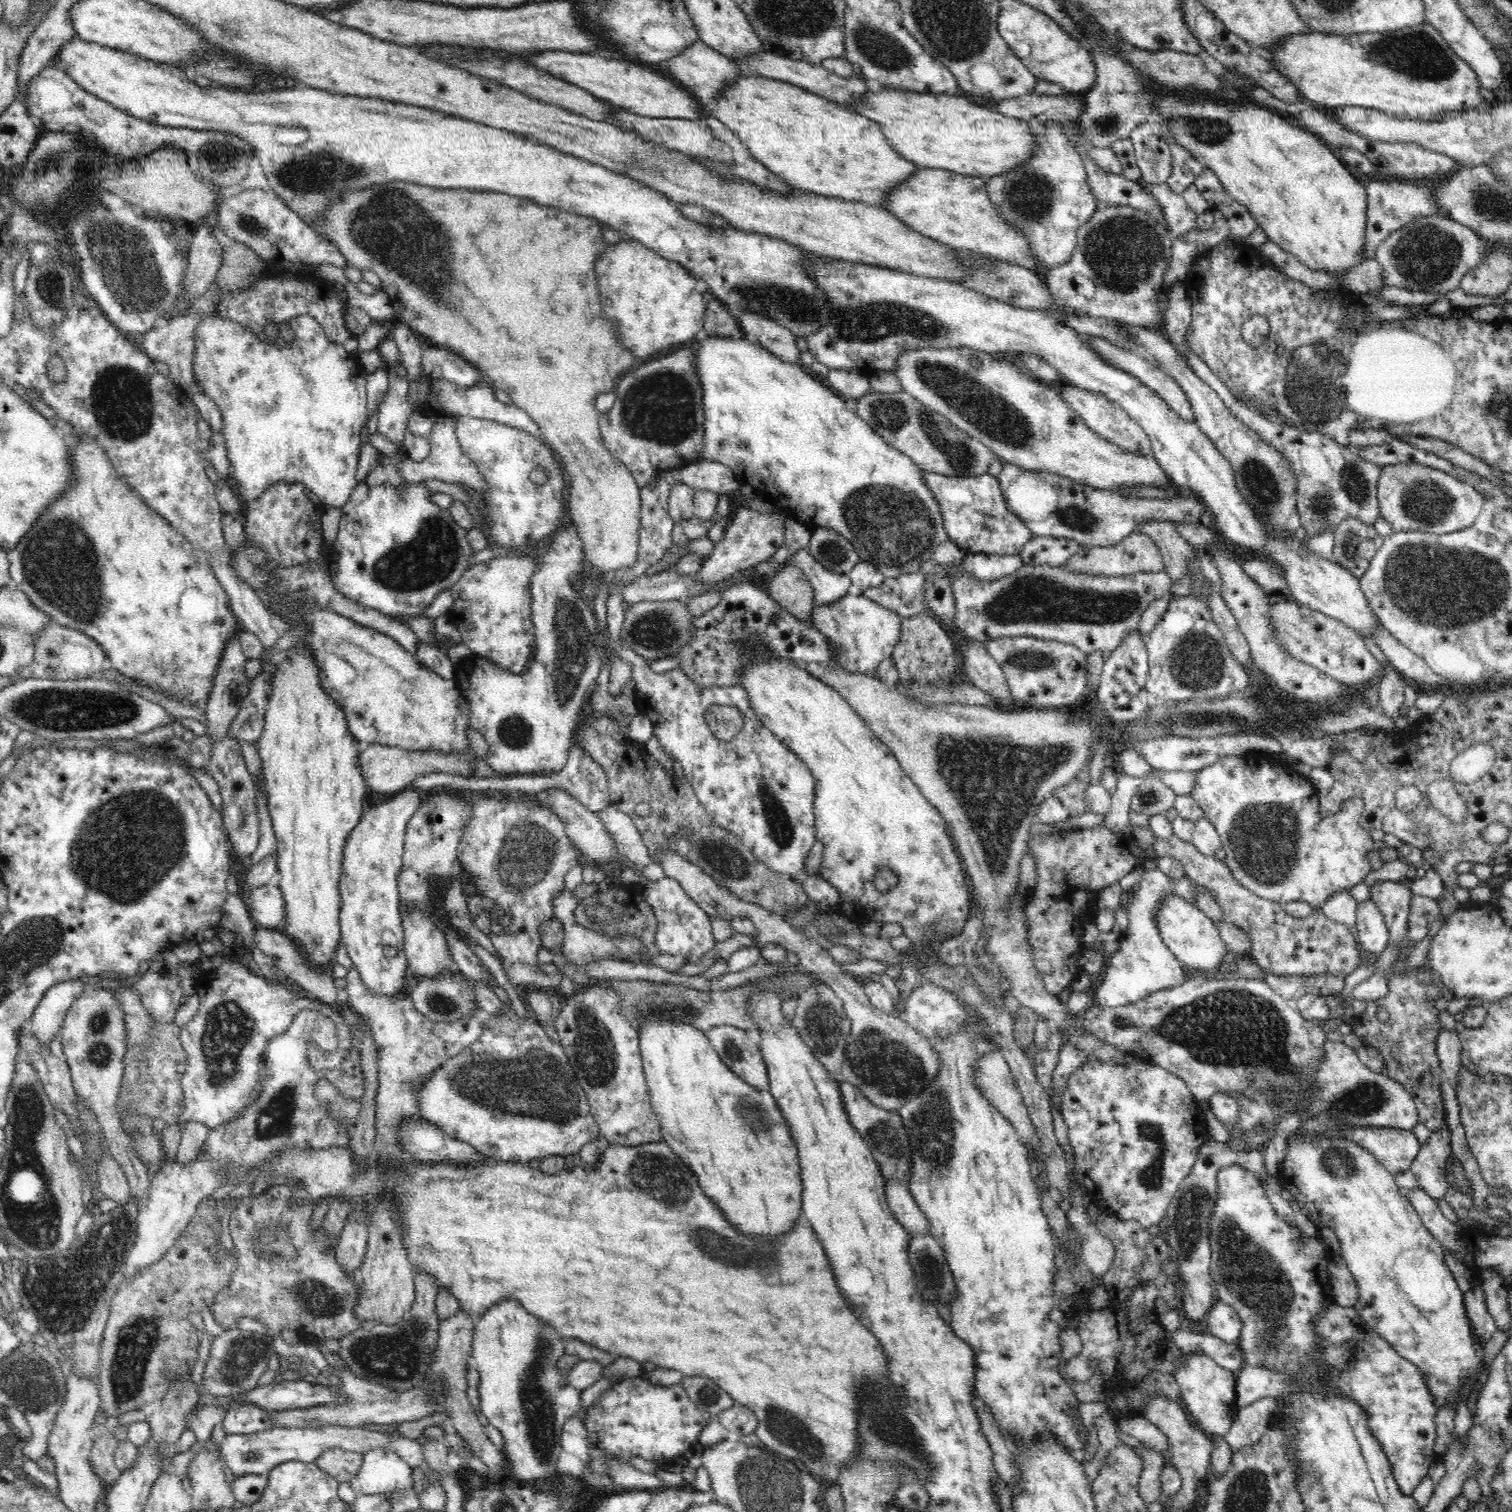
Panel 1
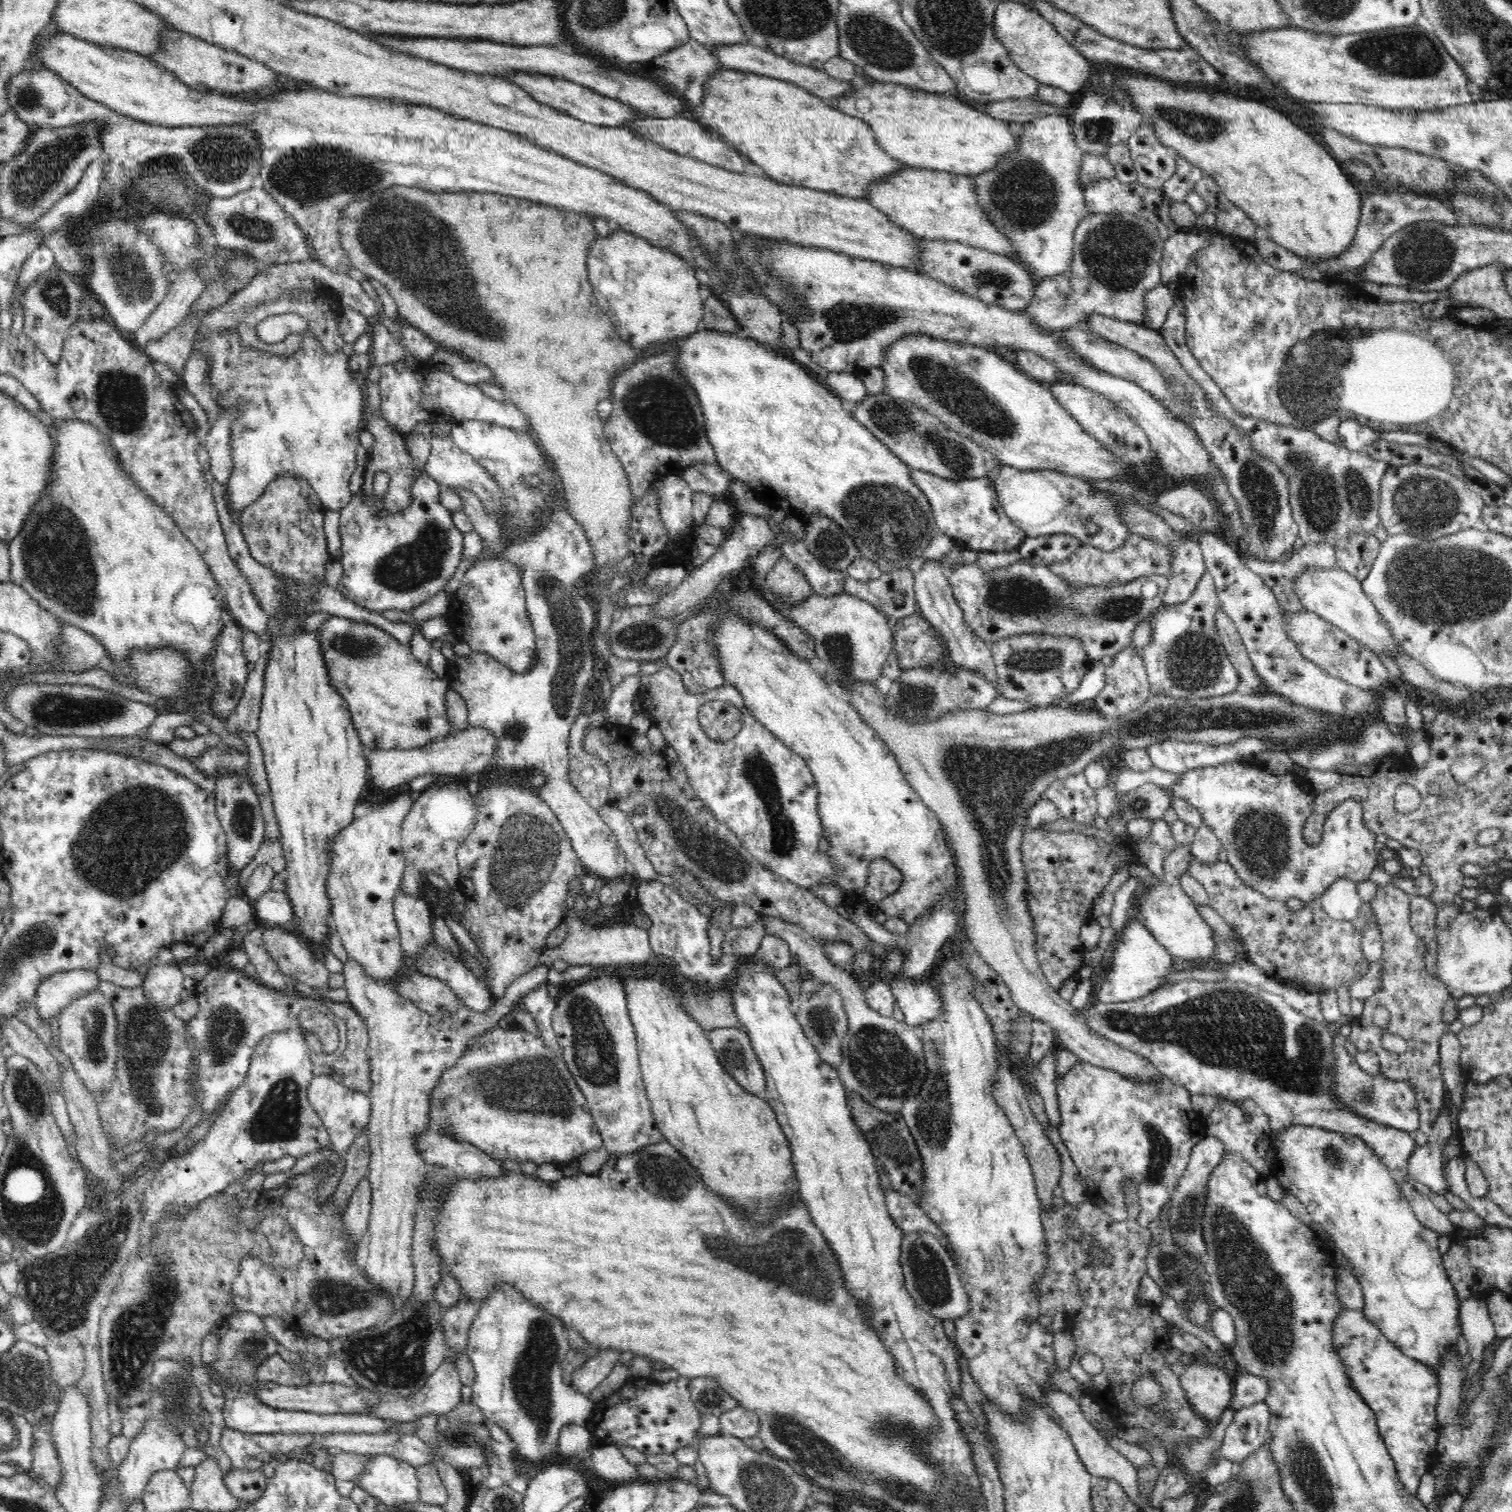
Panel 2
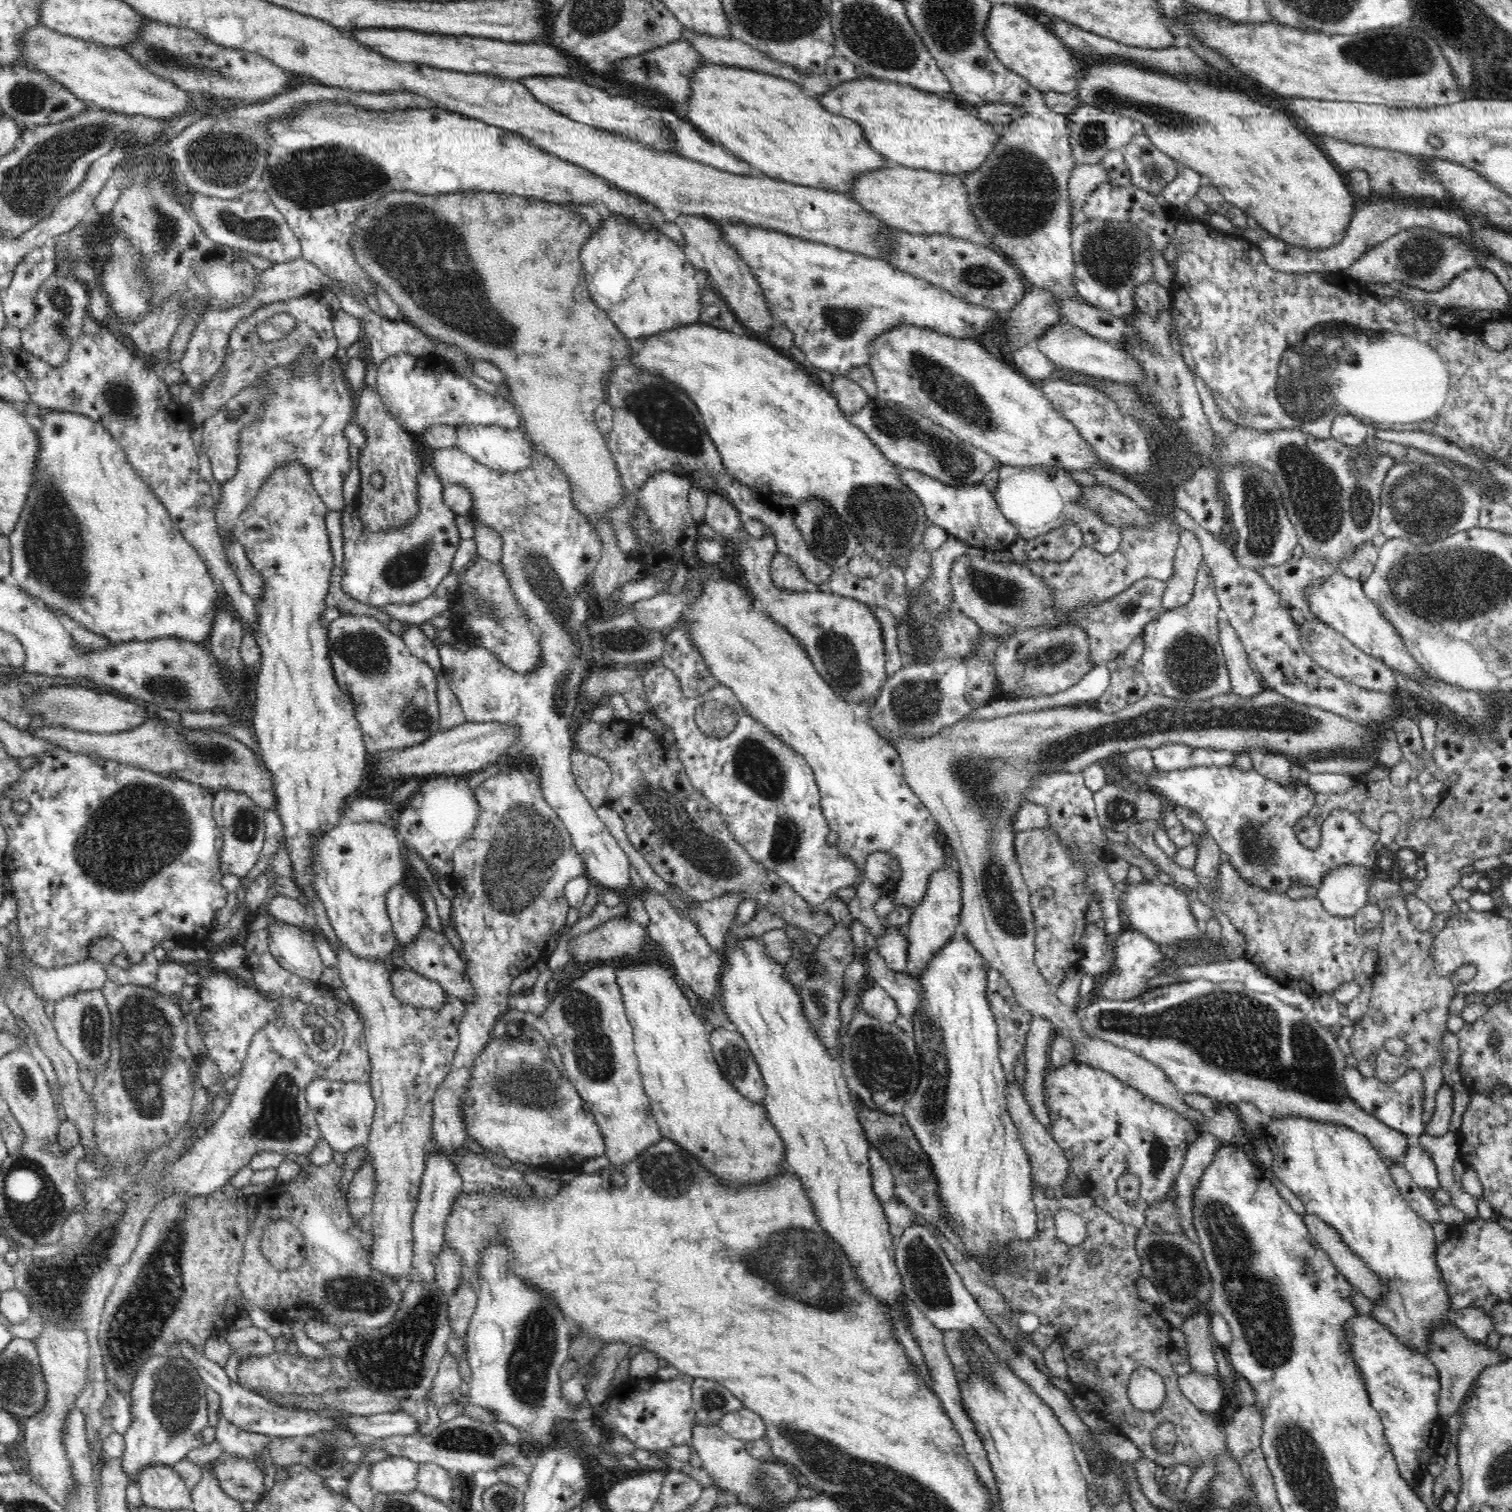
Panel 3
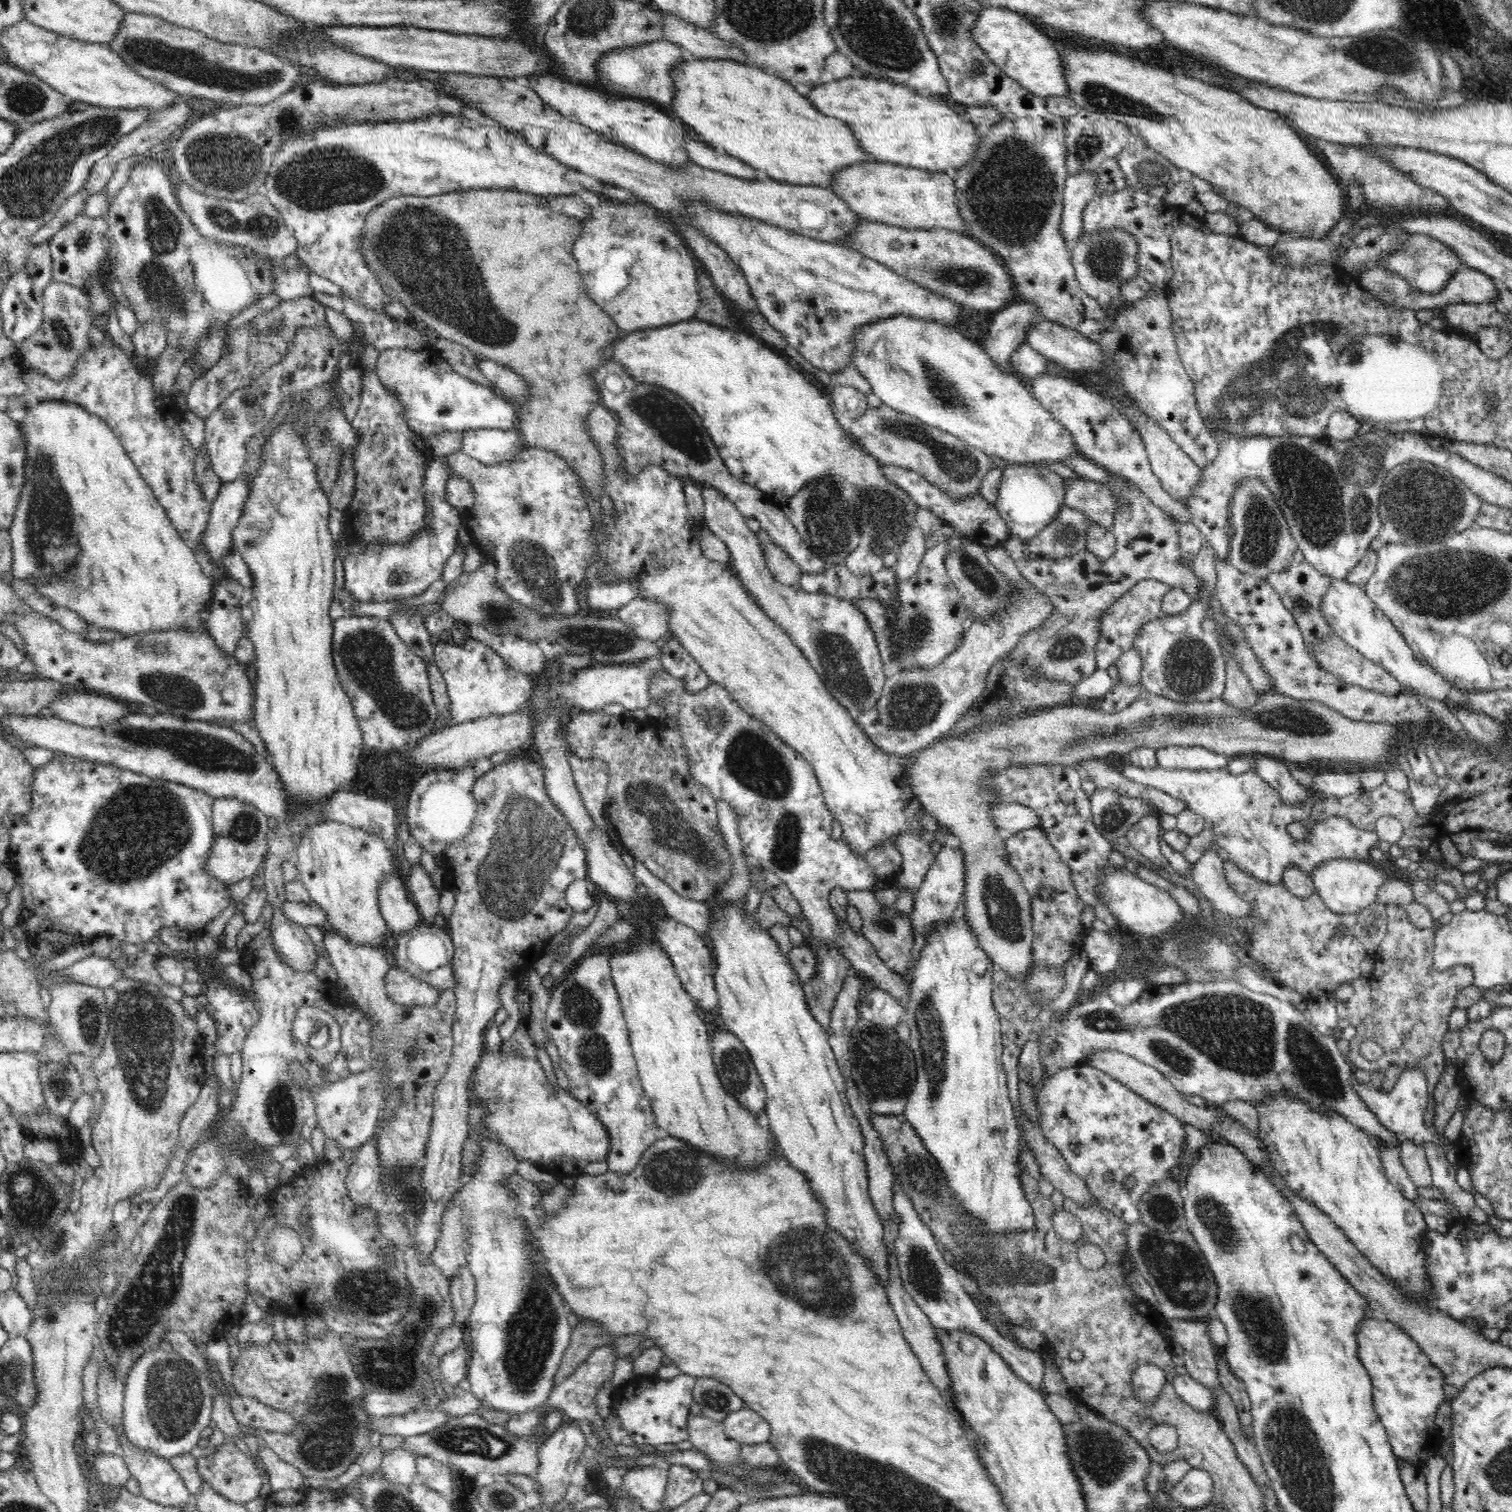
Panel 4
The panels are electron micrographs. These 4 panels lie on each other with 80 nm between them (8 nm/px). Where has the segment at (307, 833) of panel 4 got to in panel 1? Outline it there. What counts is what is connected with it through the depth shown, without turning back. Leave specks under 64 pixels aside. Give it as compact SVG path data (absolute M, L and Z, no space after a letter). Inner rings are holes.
M409 787L407 790L388 800L386 804L380 804L372 810L368 810L366 816L360 817L359 823L348 835L343 850L342 876L340 876L340 897L342 908L340 910L340 929L343 944L352 960L353 966L360 973L360 980L370 992L384 993L384 995L397 996L402 994L404 976L409 973L409 965L404 952L404 928L399 912L400 896L398 889L398 876L402 868L403 846L408 821L420 806L418 790ZM390 930L396 936L396 946L387 948L384 944L384 931Z

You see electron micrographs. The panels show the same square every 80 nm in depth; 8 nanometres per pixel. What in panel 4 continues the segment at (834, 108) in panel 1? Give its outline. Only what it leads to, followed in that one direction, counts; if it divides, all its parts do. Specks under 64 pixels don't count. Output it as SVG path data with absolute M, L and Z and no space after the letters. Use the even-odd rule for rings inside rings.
M690 57L671 68L671 79L675 88L672 110L684 126L694 131L705 144L767 172L769 178L776 181L830 188L833 174L839 168L874 160L862 150L847 124L818 112L794 86L771 71L732 60L694 60Z

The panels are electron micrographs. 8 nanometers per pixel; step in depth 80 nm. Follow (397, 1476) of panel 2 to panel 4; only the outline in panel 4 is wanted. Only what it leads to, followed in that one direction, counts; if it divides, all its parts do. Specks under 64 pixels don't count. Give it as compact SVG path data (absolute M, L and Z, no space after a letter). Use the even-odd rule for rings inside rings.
M404 1447L385 1453L378 1471L392 1483L409 1485L417 1478L416 1457Z

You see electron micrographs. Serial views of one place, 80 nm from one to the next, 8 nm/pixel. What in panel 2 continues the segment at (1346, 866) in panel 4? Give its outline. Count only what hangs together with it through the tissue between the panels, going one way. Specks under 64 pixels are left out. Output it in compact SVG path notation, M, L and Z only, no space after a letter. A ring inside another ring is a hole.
M1338 878L1322 894L1321 906L1334 921L1353 922L1363 900L1358 893L1358 881Z

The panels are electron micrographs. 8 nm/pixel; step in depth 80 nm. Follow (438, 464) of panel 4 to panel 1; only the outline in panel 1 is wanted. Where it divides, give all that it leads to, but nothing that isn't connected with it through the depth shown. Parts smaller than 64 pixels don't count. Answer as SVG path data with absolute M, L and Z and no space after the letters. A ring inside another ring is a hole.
M365 482L360 483L353 491L350 500L341 508L341 520L339 522L338 538L329 550L326 552L330 564L338 564L337 575L333 577L334 587L348 599L360 604L362 607L368 607L383 612L384 614L395 616L420 616L423 615L427 607L435 596L452 585L468 570L468 561L475 552L468 545L468 532L464 531L459 524L452 518L452 515L438 504L432 501L432 492L428 489L426 483L406 484L406 488L394 488L393 486L382 483L370 488Z

